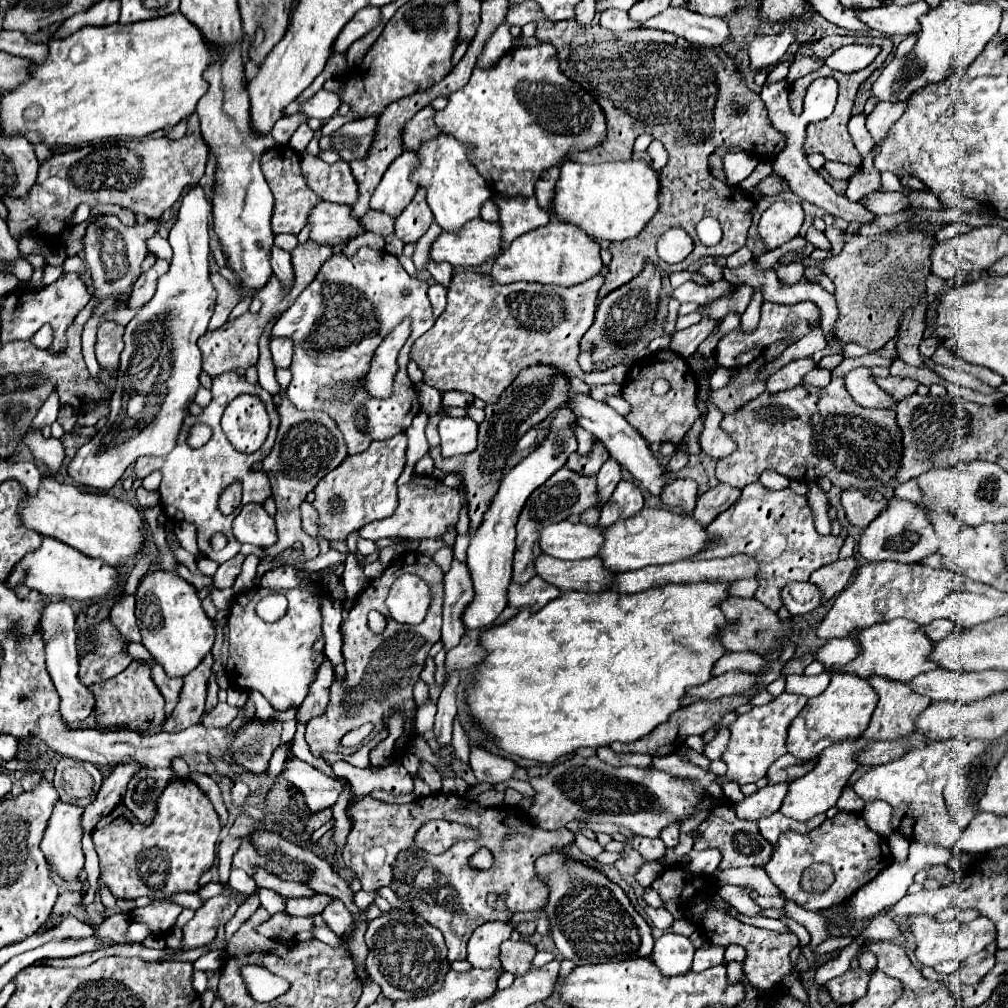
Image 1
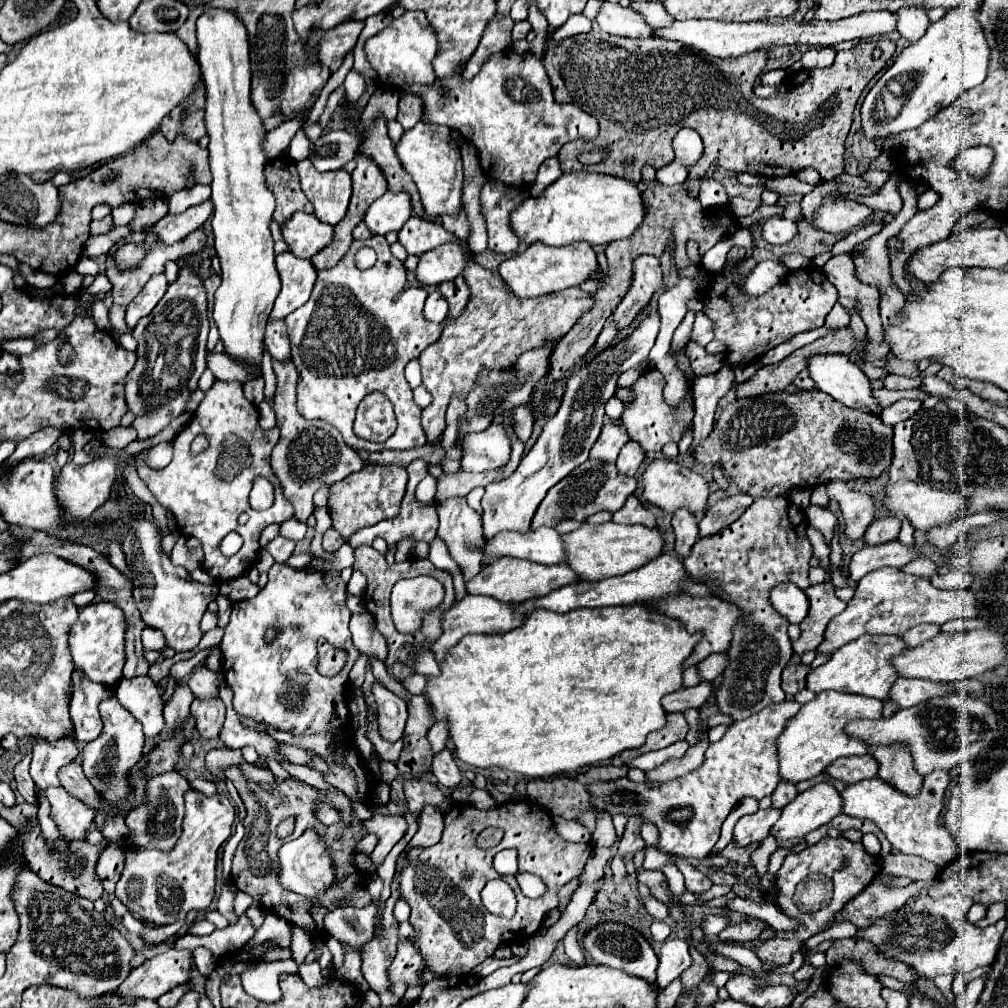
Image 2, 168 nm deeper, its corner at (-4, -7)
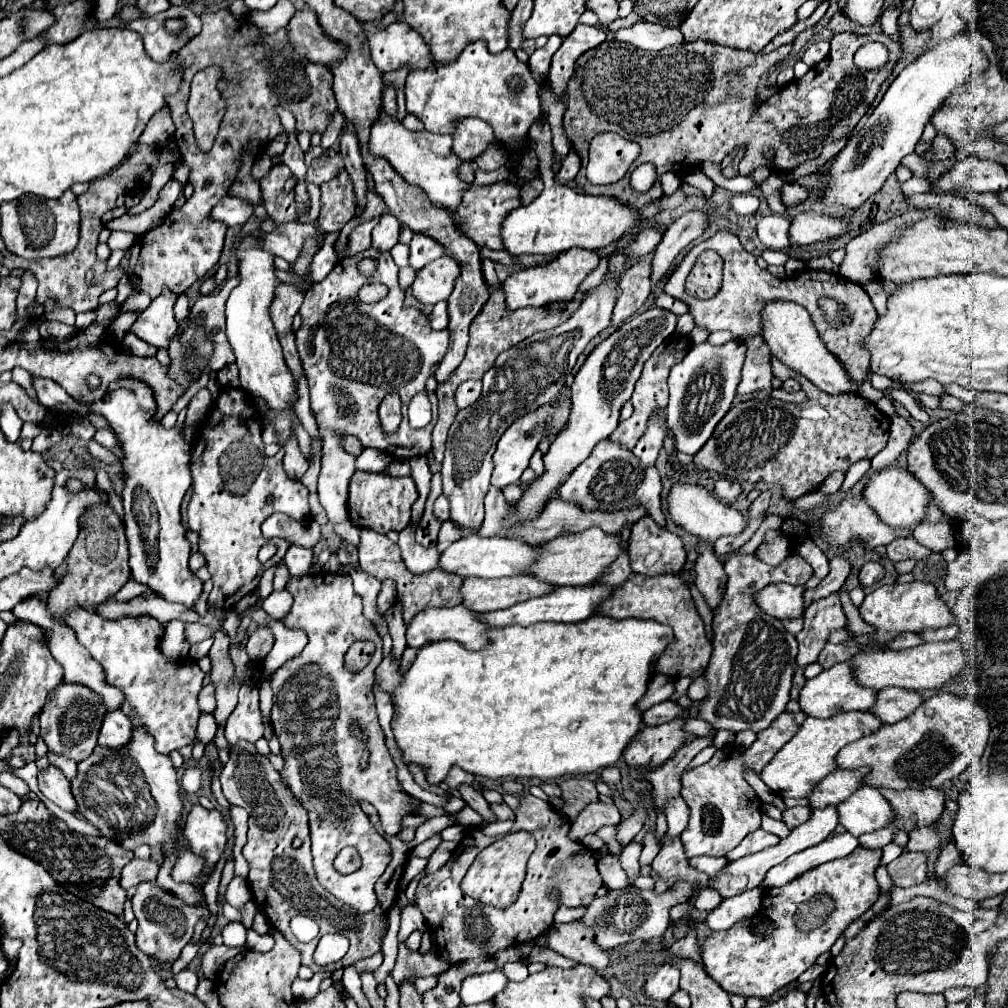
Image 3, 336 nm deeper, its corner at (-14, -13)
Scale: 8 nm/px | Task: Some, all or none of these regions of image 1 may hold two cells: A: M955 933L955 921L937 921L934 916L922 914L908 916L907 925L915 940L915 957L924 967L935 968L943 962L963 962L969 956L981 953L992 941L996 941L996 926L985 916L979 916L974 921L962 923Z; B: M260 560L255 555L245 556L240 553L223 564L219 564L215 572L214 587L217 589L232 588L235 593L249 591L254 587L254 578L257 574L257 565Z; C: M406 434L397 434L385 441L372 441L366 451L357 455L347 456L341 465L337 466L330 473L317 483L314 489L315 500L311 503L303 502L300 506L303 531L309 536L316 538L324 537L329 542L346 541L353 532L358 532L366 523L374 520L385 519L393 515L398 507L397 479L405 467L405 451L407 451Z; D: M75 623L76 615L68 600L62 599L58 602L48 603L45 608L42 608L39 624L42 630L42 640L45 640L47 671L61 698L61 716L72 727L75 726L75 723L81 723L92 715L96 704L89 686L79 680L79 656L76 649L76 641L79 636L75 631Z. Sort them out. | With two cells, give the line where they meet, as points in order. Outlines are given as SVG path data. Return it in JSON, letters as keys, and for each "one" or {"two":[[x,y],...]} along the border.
{"A":"one","B":{"two":[[246,557],[242,562],[240,572],[234,580],[232,587]]},"C":{"two":[[312,503],[313,508],[318,513],[320,535]]},"D":"one"}

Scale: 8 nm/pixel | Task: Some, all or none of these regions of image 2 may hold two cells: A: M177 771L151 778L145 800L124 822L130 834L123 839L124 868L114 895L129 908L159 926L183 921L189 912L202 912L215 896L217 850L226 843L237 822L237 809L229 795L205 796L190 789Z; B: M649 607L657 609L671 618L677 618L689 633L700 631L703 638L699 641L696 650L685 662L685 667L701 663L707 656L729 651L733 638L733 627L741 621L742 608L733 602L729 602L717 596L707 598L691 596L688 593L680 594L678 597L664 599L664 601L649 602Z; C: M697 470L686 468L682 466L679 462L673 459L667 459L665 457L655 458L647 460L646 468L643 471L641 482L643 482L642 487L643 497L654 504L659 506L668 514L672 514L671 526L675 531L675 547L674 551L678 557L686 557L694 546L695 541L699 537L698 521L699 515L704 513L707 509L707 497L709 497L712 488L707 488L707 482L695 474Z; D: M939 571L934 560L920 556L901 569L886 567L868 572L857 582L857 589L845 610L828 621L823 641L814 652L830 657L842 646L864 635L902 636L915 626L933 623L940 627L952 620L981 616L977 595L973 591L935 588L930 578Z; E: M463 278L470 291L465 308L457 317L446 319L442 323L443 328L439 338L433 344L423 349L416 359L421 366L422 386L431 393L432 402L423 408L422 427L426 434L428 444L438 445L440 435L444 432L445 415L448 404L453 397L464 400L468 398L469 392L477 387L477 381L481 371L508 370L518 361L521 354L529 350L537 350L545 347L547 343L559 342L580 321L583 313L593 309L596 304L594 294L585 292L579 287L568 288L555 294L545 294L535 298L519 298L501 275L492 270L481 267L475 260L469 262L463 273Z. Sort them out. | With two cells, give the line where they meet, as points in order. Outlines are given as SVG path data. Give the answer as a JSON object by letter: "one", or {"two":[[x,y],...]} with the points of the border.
{"A":{"two":[[190,789],[183,794],[181,830],[174,845],[163,850],[137,845],[127,837]]},"B":"one","C":{"two":[[673,514],[679,507],[684,506],[698,516]]},"D":{"two":[[899,569],[909,574],[929,579]]},"E":"one"}

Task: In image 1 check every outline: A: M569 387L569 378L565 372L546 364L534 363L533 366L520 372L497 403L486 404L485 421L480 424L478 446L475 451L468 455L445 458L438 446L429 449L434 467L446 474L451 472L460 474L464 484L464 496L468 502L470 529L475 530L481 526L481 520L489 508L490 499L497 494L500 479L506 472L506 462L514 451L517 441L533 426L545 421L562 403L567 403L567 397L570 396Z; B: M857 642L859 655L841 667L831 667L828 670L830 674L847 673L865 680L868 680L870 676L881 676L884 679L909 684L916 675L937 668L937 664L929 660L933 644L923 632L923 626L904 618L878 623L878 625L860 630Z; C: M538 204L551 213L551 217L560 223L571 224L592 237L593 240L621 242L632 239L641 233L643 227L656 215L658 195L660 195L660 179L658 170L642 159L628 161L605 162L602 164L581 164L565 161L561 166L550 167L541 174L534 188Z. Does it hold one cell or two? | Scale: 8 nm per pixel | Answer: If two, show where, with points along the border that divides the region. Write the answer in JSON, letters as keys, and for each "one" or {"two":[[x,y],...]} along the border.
{"A":"one","B":"one","C":{"two":[[560,166],[554,182],[549,209]]}}

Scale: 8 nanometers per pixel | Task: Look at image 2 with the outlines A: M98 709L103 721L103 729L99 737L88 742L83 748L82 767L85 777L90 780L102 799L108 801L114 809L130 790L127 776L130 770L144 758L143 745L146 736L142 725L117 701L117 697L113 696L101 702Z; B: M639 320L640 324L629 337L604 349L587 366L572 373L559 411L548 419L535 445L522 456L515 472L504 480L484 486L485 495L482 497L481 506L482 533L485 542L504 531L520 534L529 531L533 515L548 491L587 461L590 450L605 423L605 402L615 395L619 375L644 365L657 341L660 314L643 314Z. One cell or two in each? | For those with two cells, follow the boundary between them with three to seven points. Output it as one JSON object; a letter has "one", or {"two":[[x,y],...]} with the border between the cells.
{"A":"one","B":"one"}

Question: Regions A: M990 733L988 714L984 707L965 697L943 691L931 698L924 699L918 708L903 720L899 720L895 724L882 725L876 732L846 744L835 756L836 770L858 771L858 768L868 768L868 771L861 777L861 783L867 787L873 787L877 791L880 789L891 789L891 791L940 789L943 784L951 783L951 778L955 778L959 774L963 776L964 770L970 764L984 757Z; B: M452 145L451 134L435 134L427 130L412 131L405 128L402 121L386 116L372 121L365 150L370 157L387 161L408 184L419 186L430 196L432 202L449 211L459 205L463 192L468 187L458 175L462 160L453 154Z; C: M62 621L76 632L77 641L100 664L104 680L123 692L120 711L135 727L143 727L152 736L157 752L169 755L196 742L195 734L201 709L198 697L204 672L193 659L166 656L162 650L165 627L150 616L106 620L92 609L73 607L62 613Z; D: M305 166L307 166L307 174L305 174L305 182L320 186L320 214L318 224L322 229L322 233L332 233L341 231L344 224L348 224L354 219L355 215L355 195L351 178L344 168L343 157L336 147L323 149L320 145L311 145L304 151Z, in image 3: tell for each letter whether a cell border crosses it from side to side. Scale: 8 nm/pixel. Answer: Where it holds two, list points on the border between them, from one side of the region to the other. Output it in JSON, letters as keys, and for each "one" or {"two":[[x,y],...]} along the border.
{"A":"one","B":"one","C":"one","D":{"two":[[343,167],[332,178],[319,185]]}}

